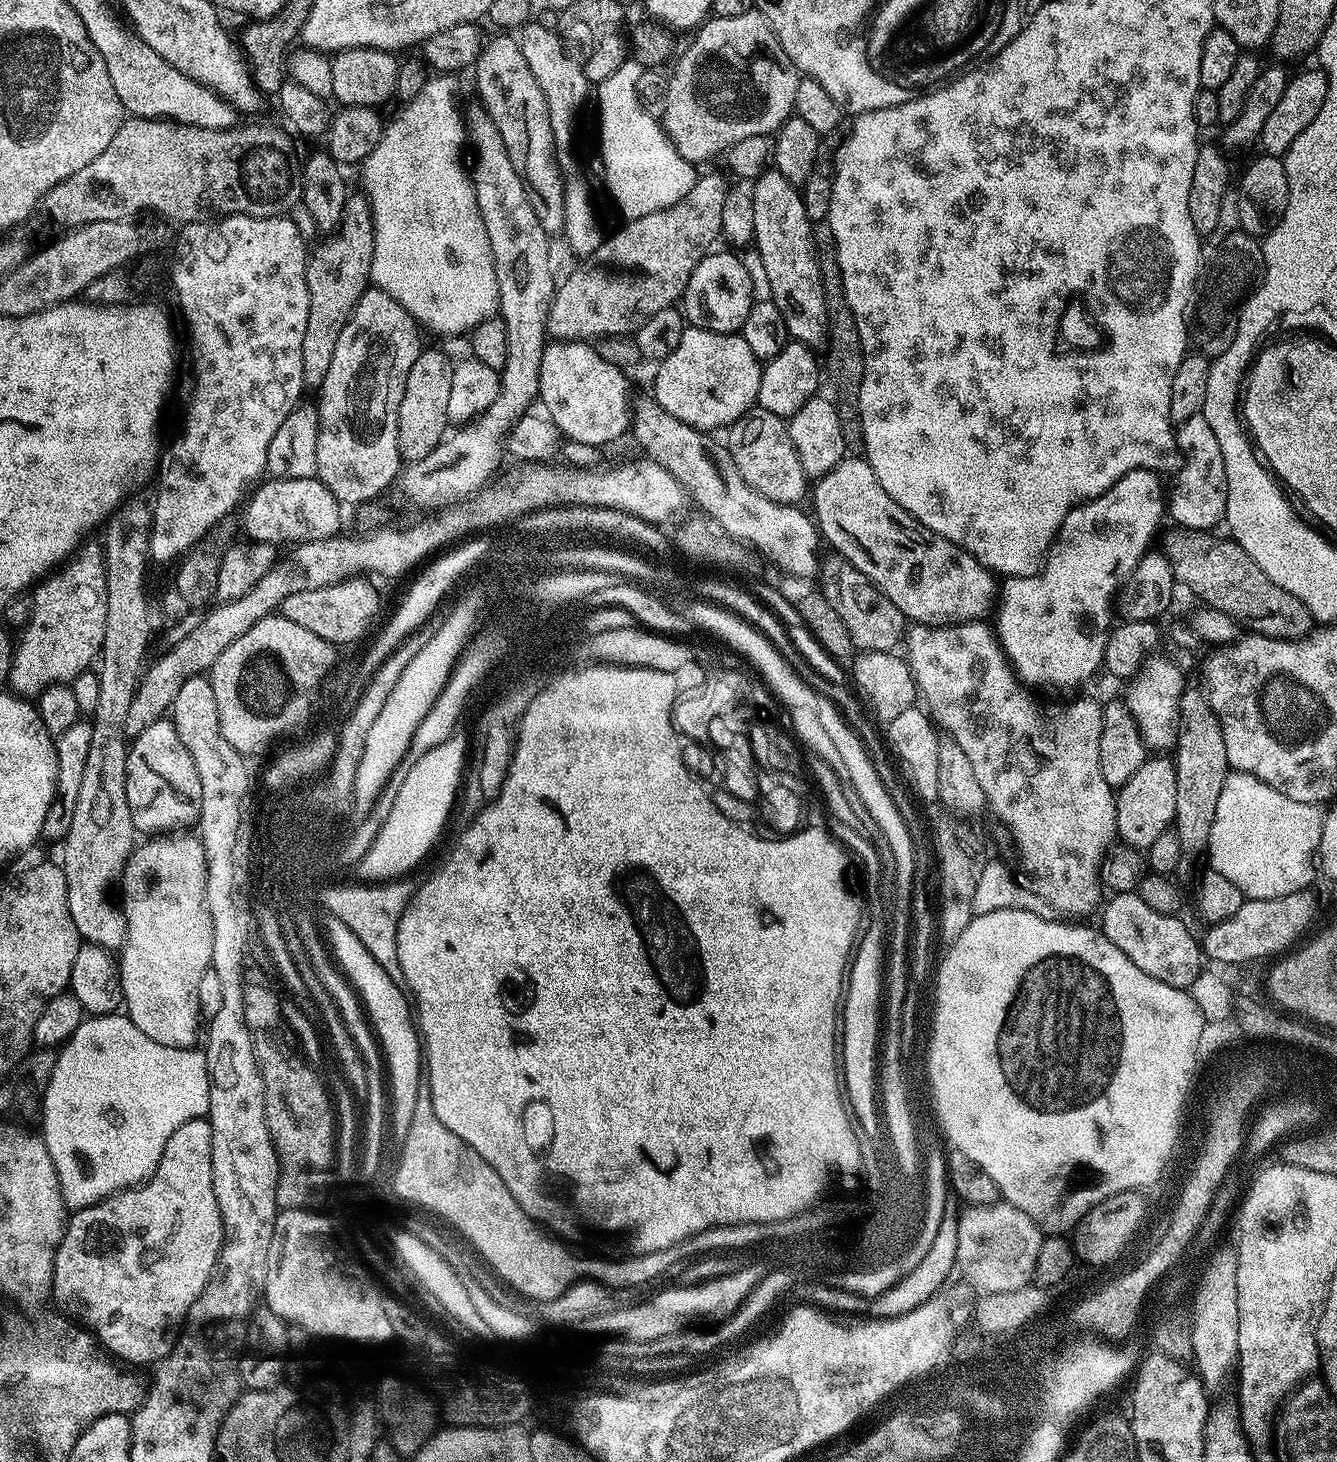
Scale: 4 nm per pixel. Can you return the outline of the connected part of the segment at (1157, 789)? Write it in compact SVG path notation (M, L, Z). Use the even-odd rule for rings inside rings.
M1156 754L1144 760L1130 782L1116 792L1116 835L1133 850L1154 846L1161 834L1173 827L1176 819L1174 802L1178 794L1178 774L1175 763L1164 756L1167 755Z

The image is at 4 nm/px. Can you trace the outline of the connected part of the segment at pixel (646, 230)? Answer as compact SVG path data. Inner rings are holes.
M701 175L693 188L678 202L674 202L674 206L659 208L654 214L646 214L637 220L629 220L621 223L621 228L613 236L605 235L600 241L598 250L587 253L581 259L584 261L565 280L561 279L559 281L556 293L552 299L552 305L550 306L550 314L548 315L548 336L556 342L592 342L595 341L595 336L631 337L647 320L654 318L654 314L658 314L658 310L666 310L667 308L673 307L683 297L684 291L686 290L686 282L690 282L690 274L694 274L694 266L698 266L698 262L702 262L702 258L713 251L715 244L712 243L715 240L719 241L721 239L722 205L726 203L729 191L729 185L724 185L722 177Z

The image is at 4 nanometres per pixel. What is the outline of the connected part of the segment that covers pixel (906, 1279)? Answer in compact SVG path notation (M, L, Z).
M952 1210L945 1211L941 1226L938 1228L938 1234L934 1234L934 1242L930 1242L930 1250L926 1250L926 1258L922 1258L922 1262L911 1265L900 1280L888 1286L884 1292L877 1296L856 1296L854 1293L844 1292L842 1289L822 1286L822 1288L813 1290L811 1303L836 1314L844 1314L840 1312L860 1312L856 1314L864 1318L901 1316L918 1306L922 1306L930 1297L937 1295L943 1289L940 1287L947 1282L948 1275L954 1272L956 1268L959 1221L959 1215L955 1211L953 1213Z

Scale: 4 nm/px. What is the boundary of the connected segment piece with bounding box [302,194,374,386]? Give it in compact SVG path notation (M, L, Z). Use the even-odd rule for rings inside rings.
M349 195L342 210L340 225L317 248L311 249L306 270L310 290L310 318L306 318L306 335L302 337L302 374L308 386L319 386L334 359L338 337L352 317L358 298L370 286L374 258L374 222L372 204L367 195Z

